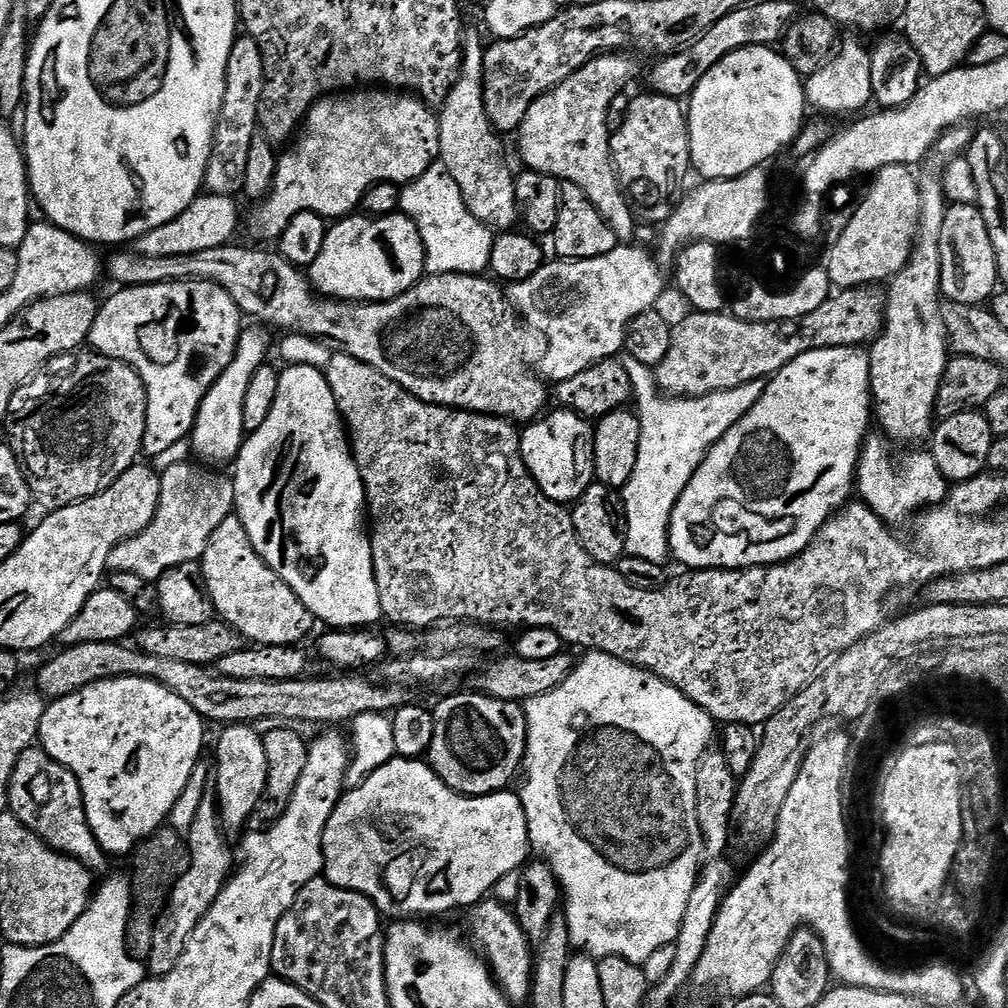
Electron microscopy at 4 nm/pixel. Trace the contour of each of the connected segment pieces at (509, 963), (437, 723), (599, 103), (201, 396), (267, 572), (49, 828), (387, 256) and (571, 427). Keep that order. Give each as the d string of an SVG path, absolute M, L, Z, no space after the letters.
M485 898L471 909L472 936L480 940L479 947L487 957L486 963L494 970L497 984L513 1005L527 1001L532 994L534 973L534 944L522 930L515 911L507 903L495 898Z
M475 691L448 696L432 712L434 742L426 760L455 792L464 796L489 796L503 792L524 767L528 723L523 707L514 700L499 700Z
M605 54L595 56L589 64L582 66L566 78L556 88L551 88L544 96L540 96L532 103L526 118L521 122L518 129L520 136L520 156L524 159L523 167L530 172L541 172L550 174L562 182L567 182L578 186L586 198L602 214L606 226L614 230L617 241L628 242L633 238L638 225L638 217L632 211L632 205L629 204L627 196L620 189L620 180L616 176L616 167L612 164L612 141L608 130L608 111L610 102L625 91L624 87L632 80L632 60L633 57L628 54Z
M175 280L169 284L143 284L137 288L124 286L116 290L116 293L114 293L105 304L103 301L103 303L99 305L96 319L92 322L91 347L102 356L109 356L118 362L129 364L142 378L144 389L148 395L148 405L146 406L146 434L144 435L143 451L145 457L153 458L158 454L163 454L170 446L174 445L174 442L182 442L191 437L196 415L202 406L202 402L206 398L206 394L212 389L214 384L218 382L220 375L230 366L230 362L234 358L242 331L242 323L240 324L240 320L242 321L242 313L239 306L234 302L234 298L230 298L230 294L226 294L226 290L222 286L211 284L210 282L198 282L197 280Z
M227 516L210 534L206 550L199 561L206 574L206 586L216 607L216 616L230 625L249 645L269 648L270 646L300 646L312 632L314 617L282 582L282 578L263 558L256 553L242 526L239 516Z
M27 748L22 758L18 758L18 766L14 766L14 774L10 778L8 806L13 816L17 816L55 852L74 858L90 870L107 866L109 857L100 849L100 843L90 830L82 790L74 774L47 756L43 748Z
M353 214L337 219L329 227L322 251L318 253L318 258L314 258L306 275L312 287L325 298L341 302L375 302L393 300L395 296L401 296L418 283L425 272L423 240L415 221L403 214L375 218L367 214Z
M549 411L543 418L531 421L525 427L528 429L520 432L520 453L540 490L552 500L568 506L579 500L580 495L596 480L594 428L577 412L559 411Z

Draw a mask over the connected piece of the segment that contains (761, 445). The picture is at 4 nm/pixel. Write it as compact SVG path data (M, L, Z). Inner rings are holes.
M860 348L810 350L794 358L794 362L782 366L782 370L765 383L762 398L758 398L756 405L737 424L730 426L726 434L722 434L722 438L708 451L708 457L700 463L698 470L690 478L686 490L682 490L672 511L672 521L668 531L668 546L673 561L677 560L678 563L685 564L683 567L688 570L763 568L769 564L780 564L783 560L791 560L793 556L806 550L806 546L816 537L824 523L849 503L848 495L853 495L854 492L860 450L870 435L868 427L874 424L874 401L868 358L869 353Z

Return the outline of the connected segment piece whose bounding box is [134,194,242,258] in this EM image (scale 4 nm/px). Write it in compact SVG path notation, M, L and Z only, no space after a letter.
M201 194L189 208L178 214L178 218L166 222L166 226L158 226L158 230L150 230L135 241L135 251L154 258L170 258L182 254L198 254L200 250L214 250L214 246L233 243L237 239L236 227L242 224L236 202L230 196Z

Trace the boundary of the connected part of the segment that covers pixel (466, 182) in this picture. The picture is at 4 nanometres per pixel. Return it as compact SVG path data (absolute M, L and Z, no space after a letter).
M472 34L464 37L464 57L460 63L460 73L446 98L446 102L439 105L438 119L440 121L440 154L438 160L450 170L450 175L458 184L462 198L474 218L482 221L493 230L512 230L518 224L518 209L516 206L516 176L508 169L504 156L500 151L504 144L501 133L488 121L486 102L484 101L484 53L485 41L480 41Z

